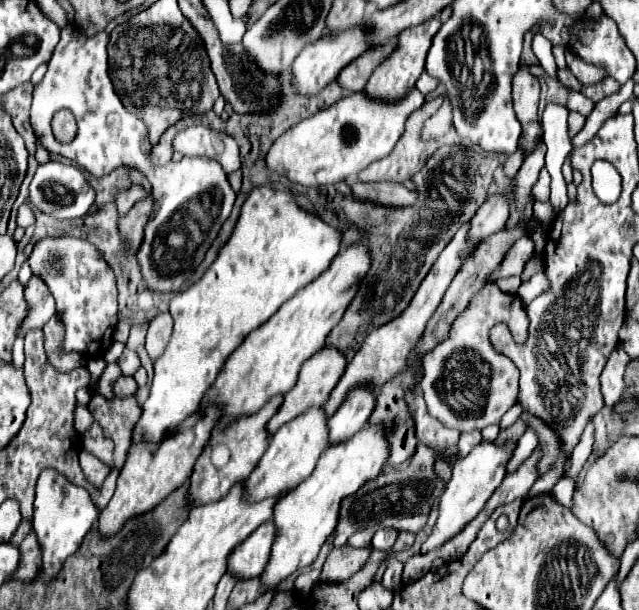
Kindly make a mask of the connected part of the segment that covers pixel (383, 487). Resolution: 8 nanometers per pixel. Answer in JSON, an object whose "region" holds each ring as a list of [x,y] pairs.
{"region":[[[419,443],[415,449],[415,455],[409,461],[401,463],[399,467],[385,465],[383,471],[377,475],[377,479],[367,481],[353,497],[345,497],[345,501],[341,501],[341,513],[339,513],[337,529],[333,533],[333,545],[341,547],[347,543],[347,539],[353,533],[379,525],[383,515],[385,517],[409,517],[417,513],[427,513],[431,509],[433,499],[437,499],[443,491],[443,483],[433,473],[433,461],[435,461],[433,449]]]}

